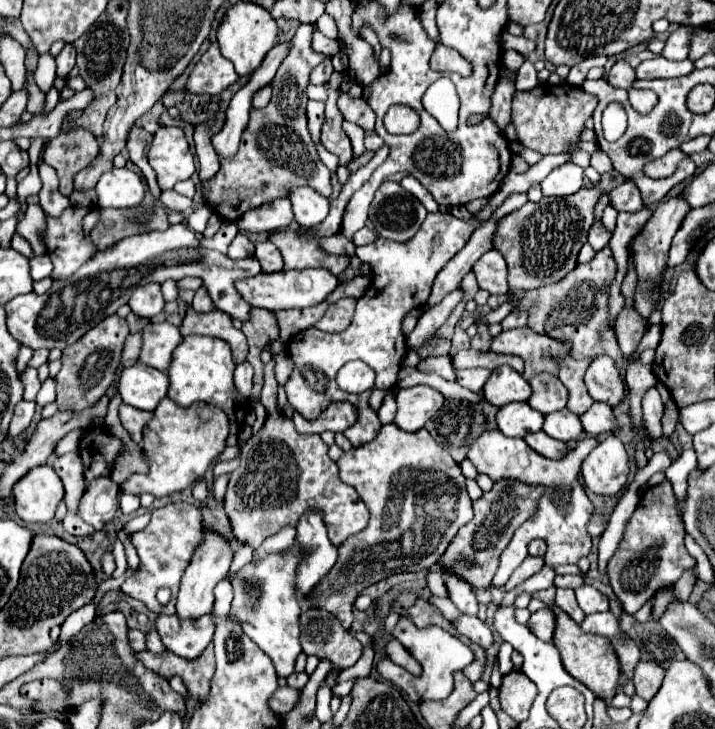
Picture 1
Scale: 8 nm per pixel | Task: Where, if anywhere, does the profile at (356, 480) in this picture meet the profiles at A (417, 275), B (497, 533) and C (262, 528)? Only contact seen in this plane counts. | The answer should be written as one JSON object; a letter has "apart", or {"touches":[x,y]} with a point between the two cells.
{"A":{"touches":[369,441]},"B":{"touches":[458,530]},"C":{"touches":[359,498]}}

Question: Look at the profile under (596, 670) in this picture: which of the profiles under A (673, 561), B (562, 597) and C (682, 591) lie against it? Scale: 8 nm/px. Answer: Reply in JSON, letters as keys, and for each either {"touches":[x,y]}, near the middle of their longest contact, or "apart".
{"A":"apart","B":{"touches":[565,612]},"C":"apart"}

